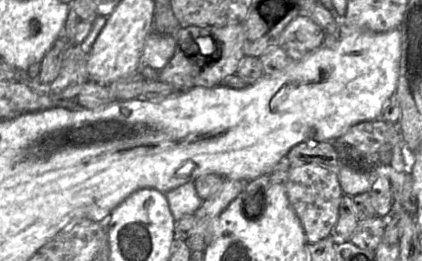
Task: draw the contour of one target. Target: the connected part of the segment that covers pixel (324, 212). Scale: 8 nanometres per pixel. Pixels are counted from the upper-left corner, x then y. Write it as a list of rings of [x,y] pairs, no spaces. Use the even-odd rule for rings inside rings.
[[[316,163],[291,166],[285,187],[289,202],[303,226],[307,241],[315,243],[330,236],[337,222],[339,205],[344,194],[337,171]]]

